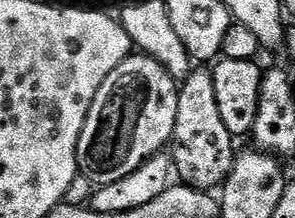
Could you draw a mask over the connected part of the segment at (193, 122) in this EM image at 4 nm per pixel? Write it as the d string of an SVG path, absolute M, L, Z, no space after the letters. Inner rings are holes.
M198 68L180 82L177 90L177 118L171 142L176 176L184 184L195 189L213 191L224 186L233 166L235 156L233 145L235 138L231 131L227 131L223 118L219 115L213 74L208 68Z

